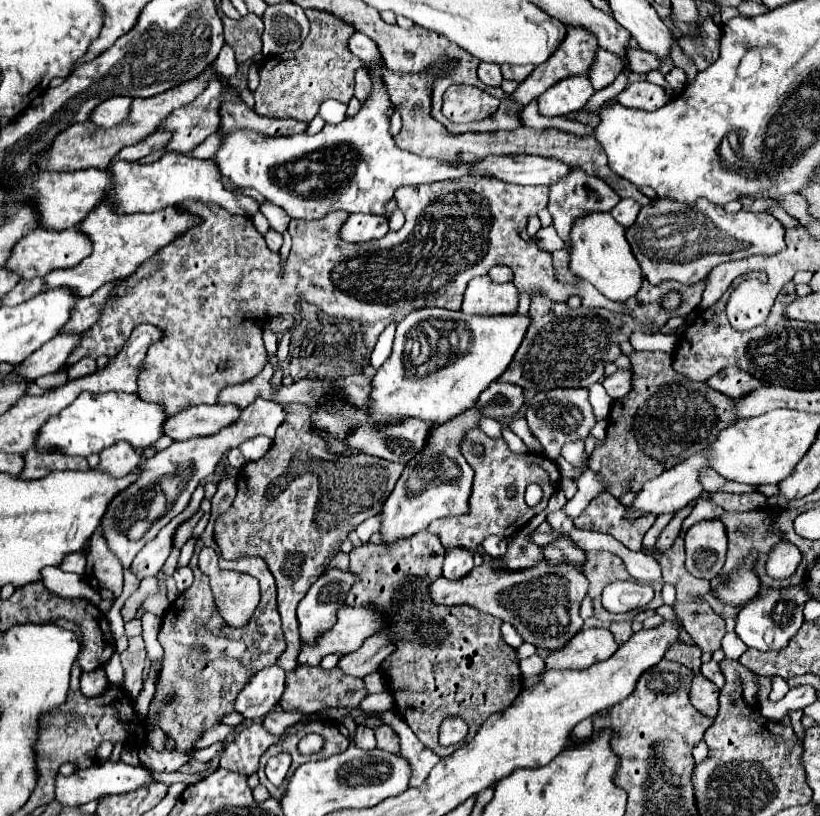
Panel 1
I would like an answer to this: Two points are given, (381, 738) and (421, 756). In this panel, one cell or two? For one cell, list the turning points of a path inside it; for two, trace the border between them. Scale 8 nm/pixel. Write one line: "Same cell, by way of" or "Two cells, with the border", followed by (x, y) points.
Two cells, with the border (382, 723), (389, 724), (390, 728), (393, 728), (394, 732), (398, 735), (400, 745), (399, 753)

